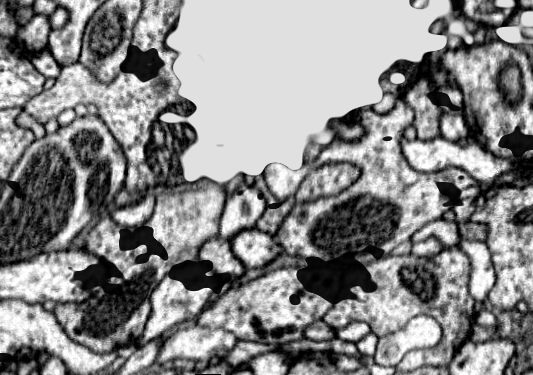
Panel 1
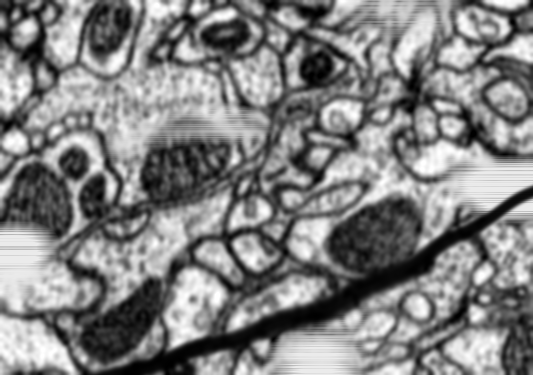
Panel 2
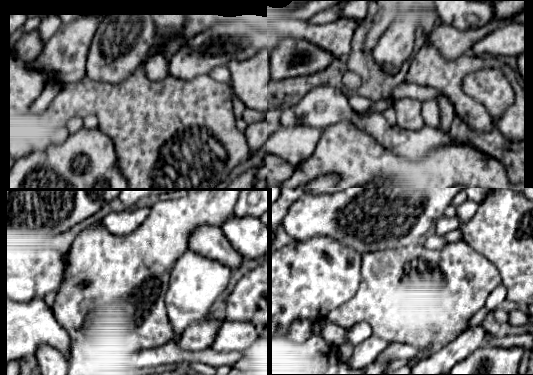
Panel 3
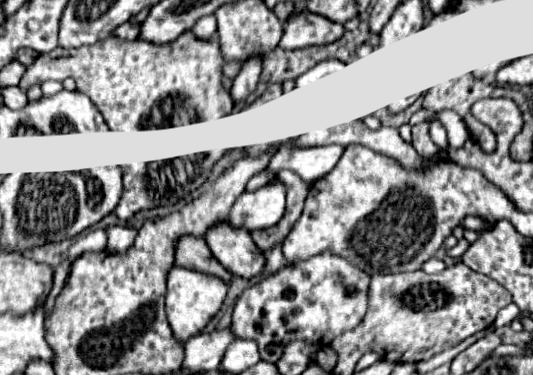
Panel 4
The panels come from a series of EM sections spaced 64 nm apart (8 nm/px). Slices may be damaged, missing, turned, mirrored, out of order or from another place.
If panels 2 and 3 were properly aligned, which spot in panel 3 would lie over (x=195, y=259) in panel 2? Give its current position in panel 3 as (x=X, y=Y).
(x=198, y=253)

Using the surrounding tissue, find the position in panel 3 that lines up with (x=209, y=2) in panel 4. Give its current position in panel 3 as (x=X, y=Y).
(x=222, y=51)

